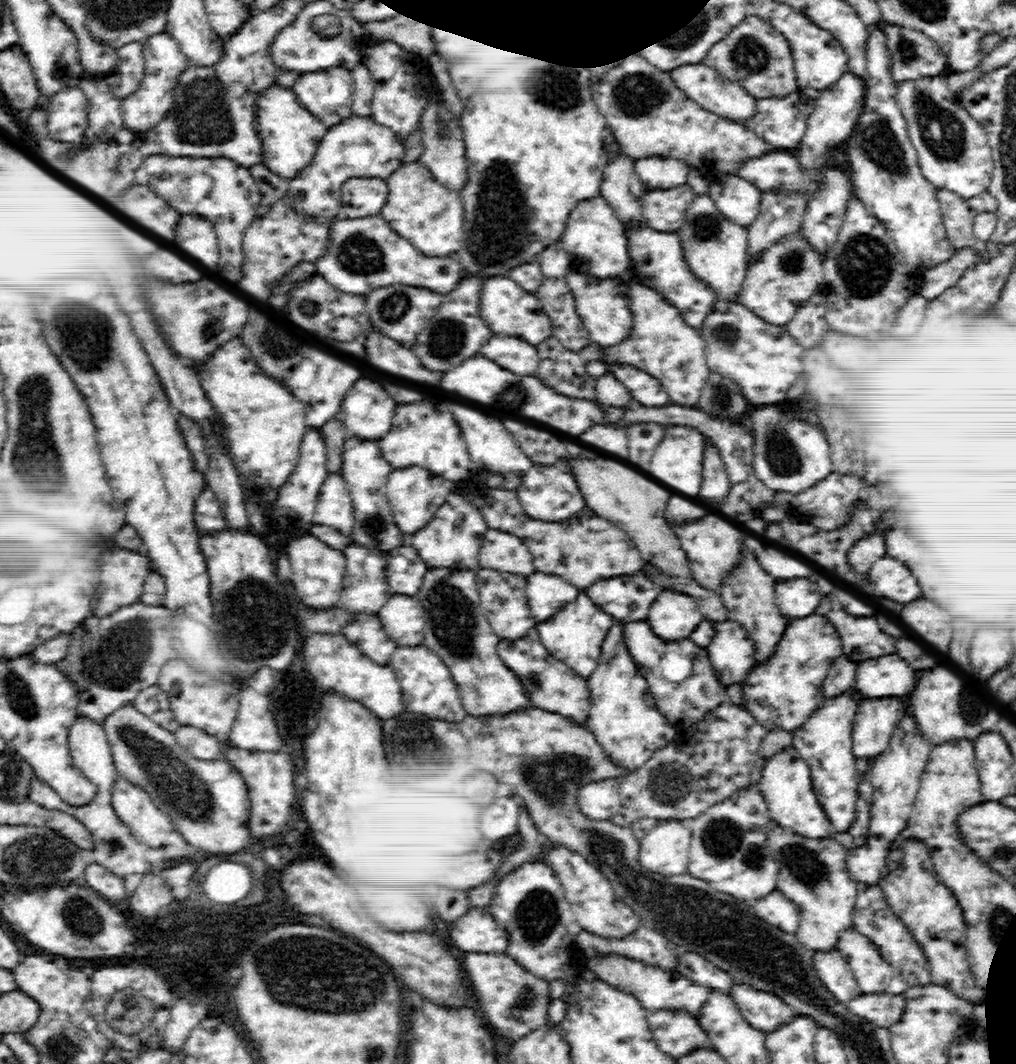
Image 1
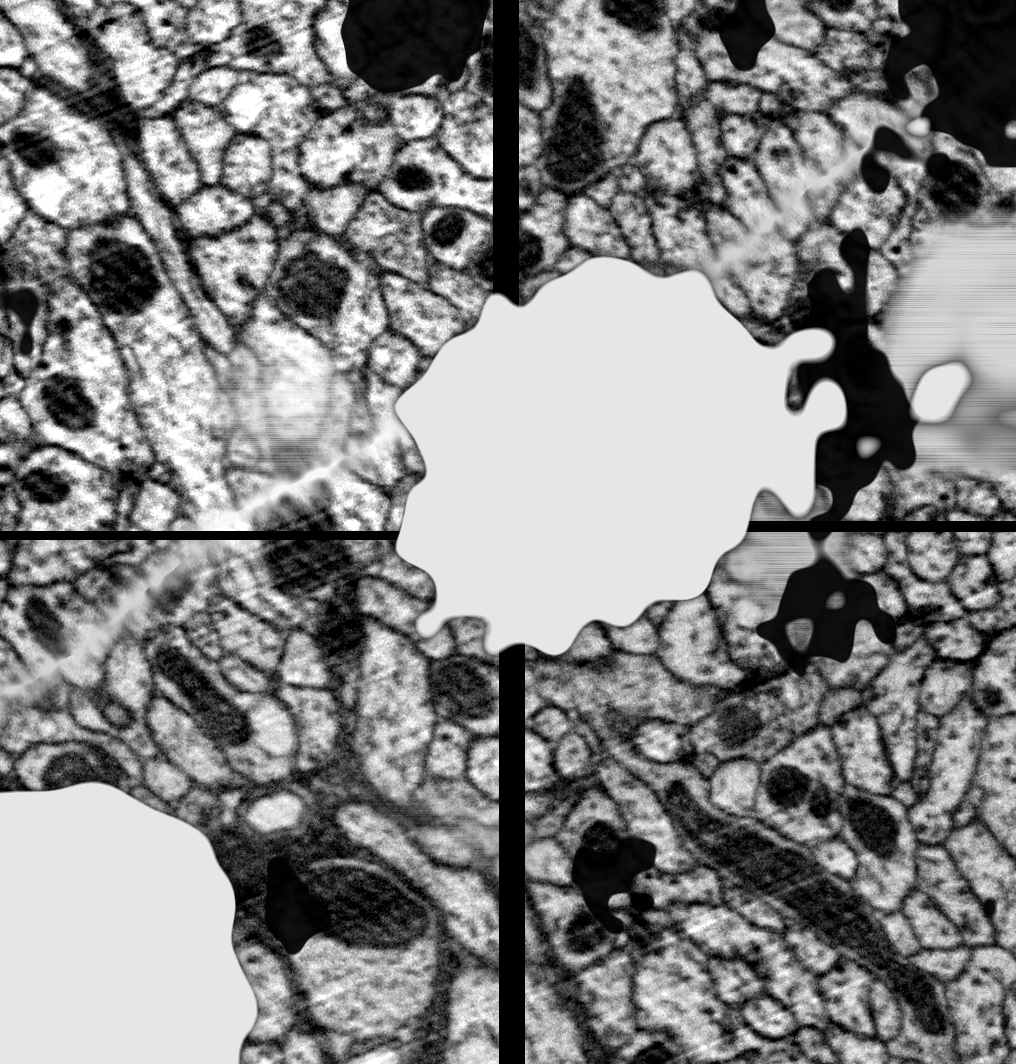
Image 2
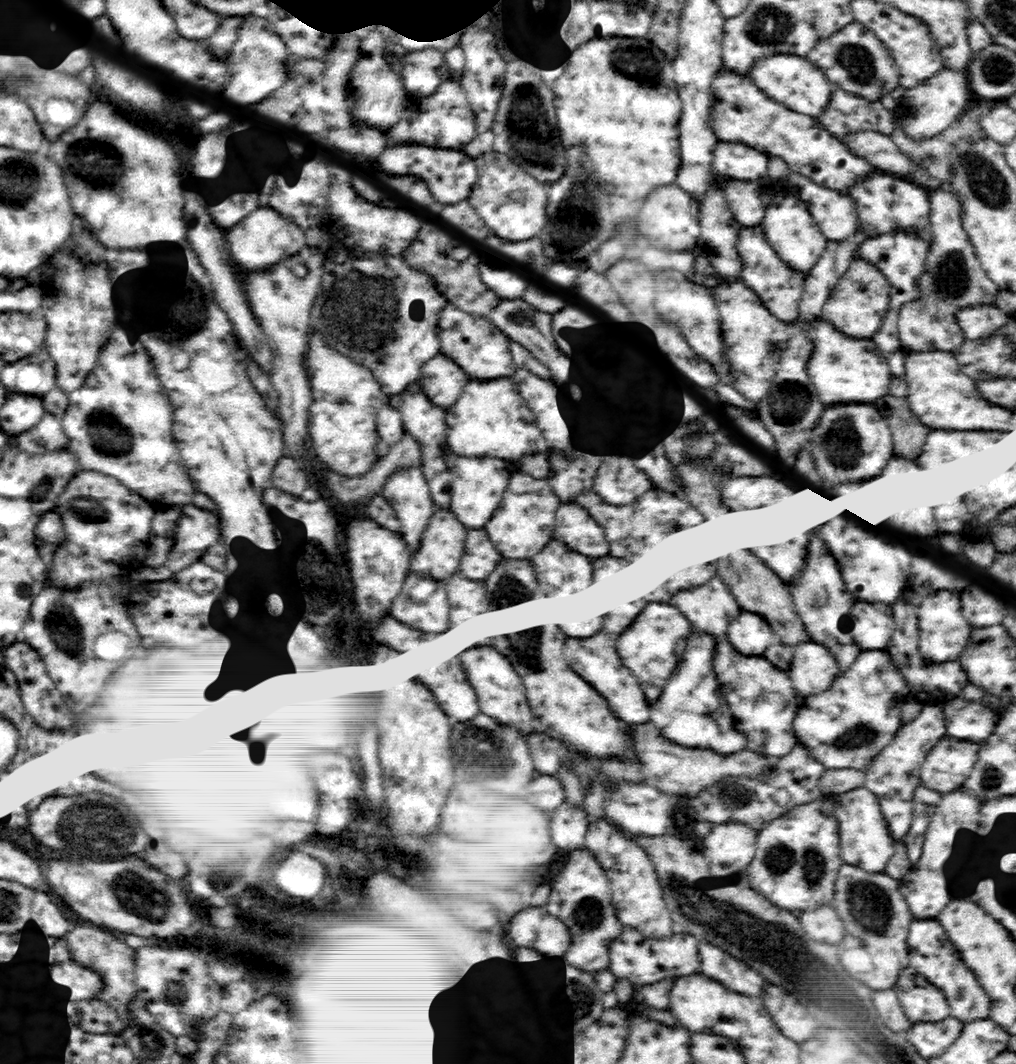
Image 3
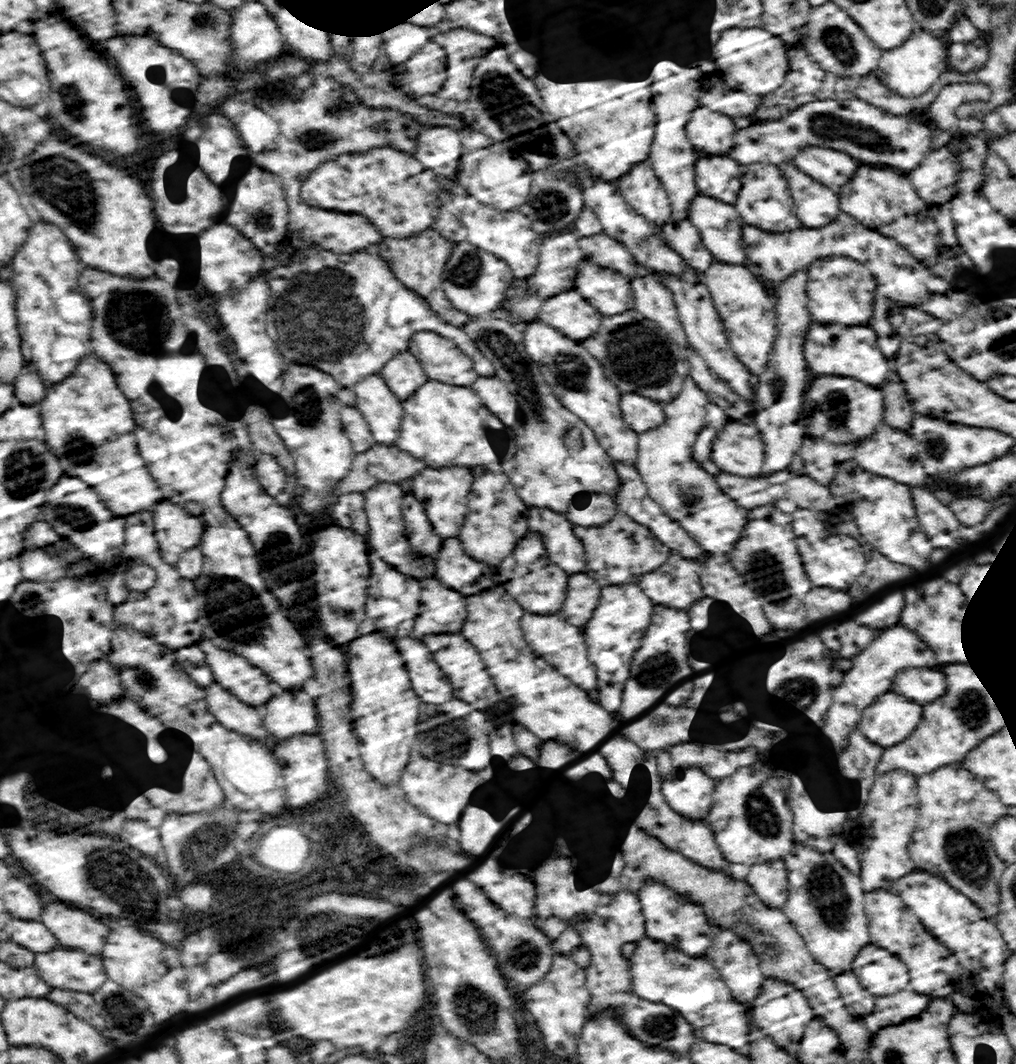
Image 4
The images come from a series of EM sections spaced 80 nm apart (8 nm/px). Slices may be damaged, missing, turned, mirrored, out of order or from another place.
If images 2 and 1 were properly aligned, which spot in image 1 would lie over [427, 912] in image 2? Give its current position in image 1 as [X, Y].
[392, 974]

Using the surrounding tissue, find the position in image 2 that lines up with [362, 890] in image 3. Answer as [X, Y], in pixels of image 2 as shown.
[346, 822]

